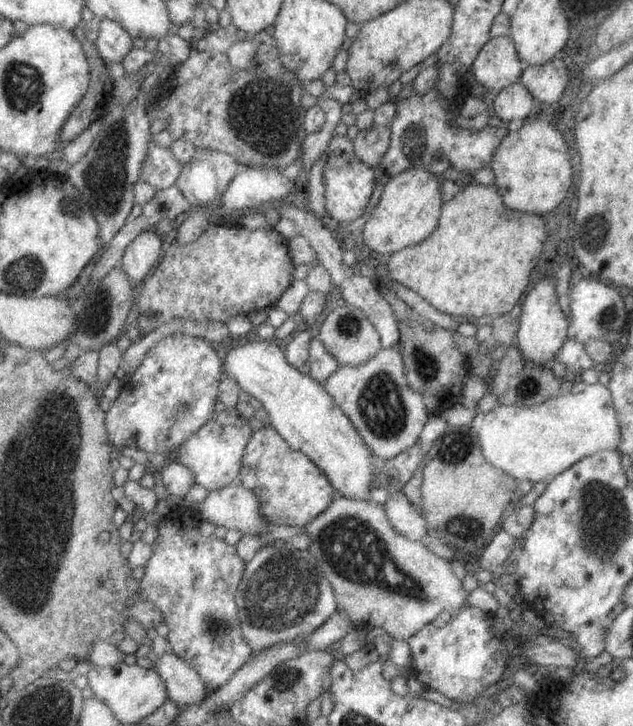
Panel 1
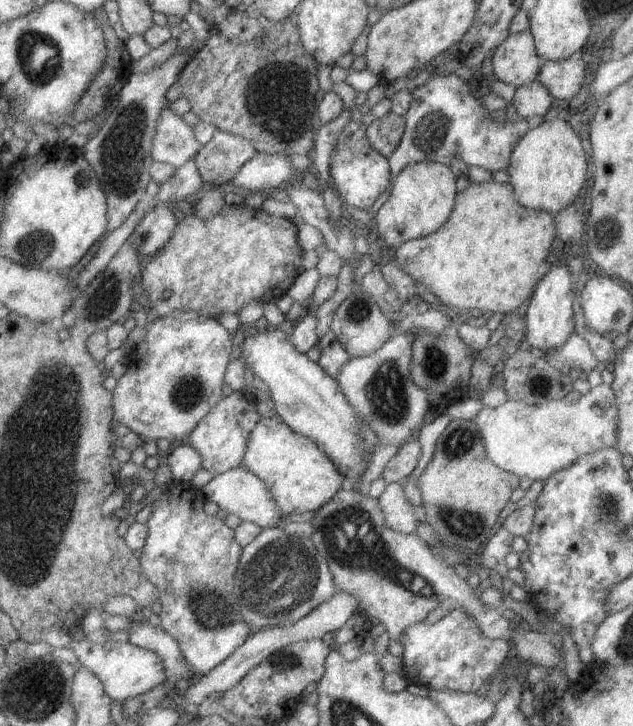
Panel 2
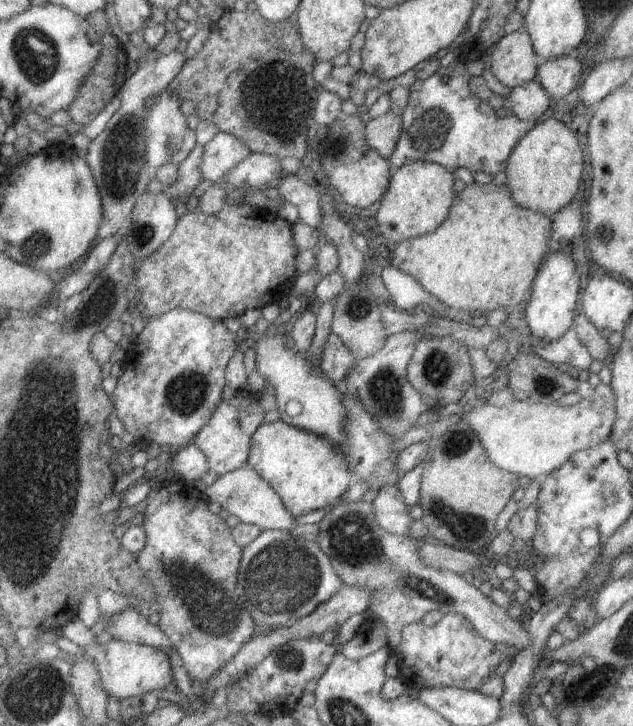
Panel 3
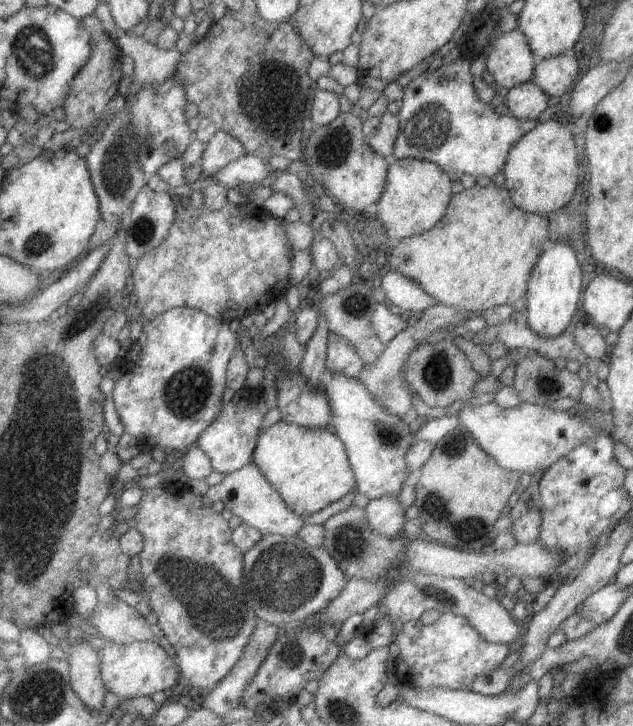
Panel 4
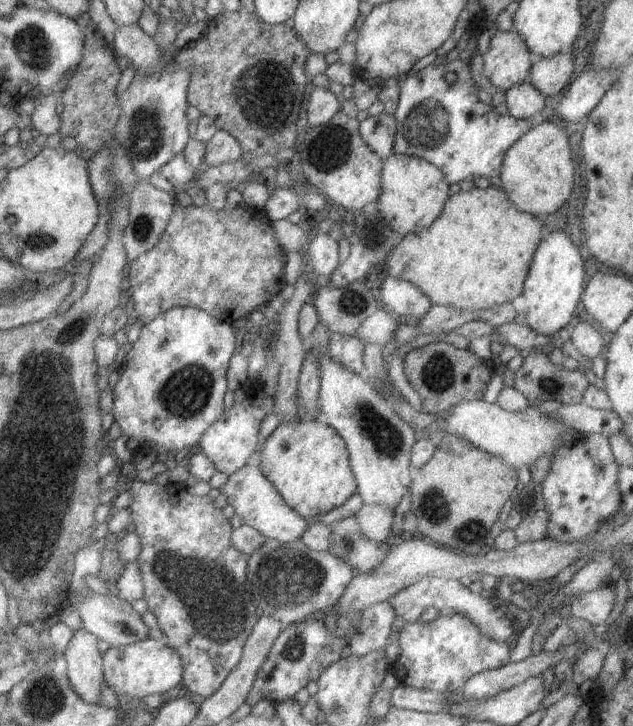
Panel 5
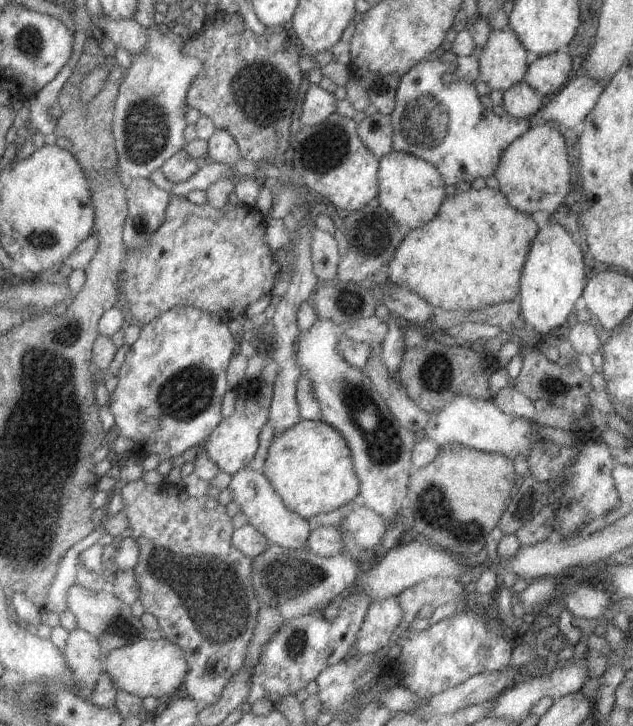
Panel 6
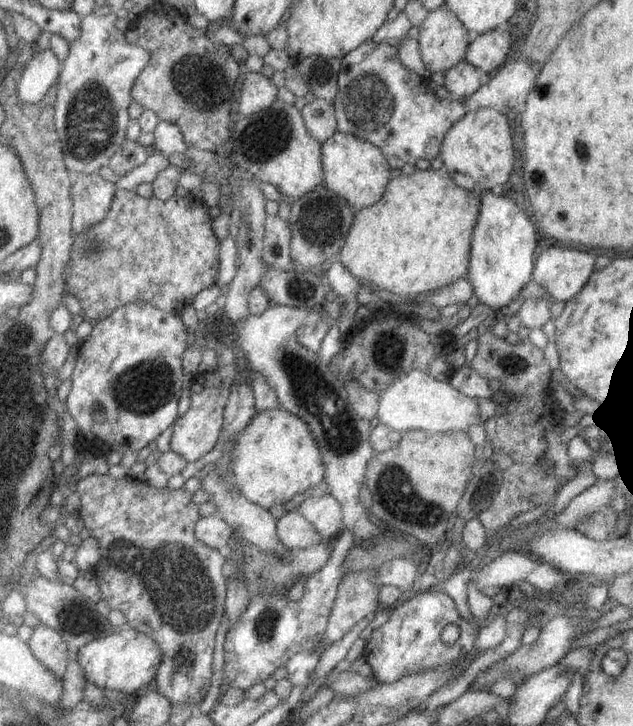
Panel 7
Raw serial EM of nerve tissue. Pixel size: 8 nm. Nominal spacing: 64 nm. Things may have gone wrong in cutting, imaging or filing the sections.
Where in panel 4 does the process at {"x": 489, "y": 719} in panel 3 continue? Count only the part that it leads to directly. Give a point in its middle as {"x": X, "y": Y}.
{"x": 462, "y": 706}

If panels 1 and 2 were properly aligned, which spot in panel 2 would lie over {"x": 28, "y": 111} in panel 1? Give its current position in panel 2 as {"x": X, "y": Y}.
{"x": 48, "y": 85}

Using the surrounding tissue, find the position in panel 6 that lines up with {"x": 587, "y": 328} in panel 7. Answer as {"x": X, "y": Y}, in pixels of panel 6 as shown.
{"x": 632, "y": 354}

